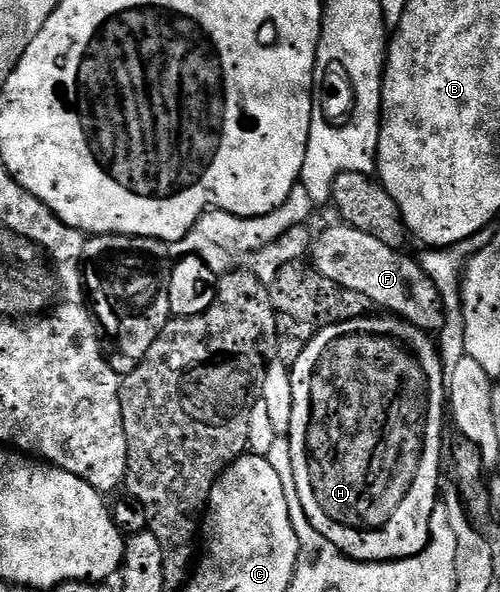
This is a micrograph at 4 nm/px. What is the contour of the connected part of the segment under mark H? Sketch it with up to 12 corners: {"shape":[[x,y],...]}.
{"shape":[[389,314],[291,365],[295,495],[362,562],[418,556],[447,373]]}

